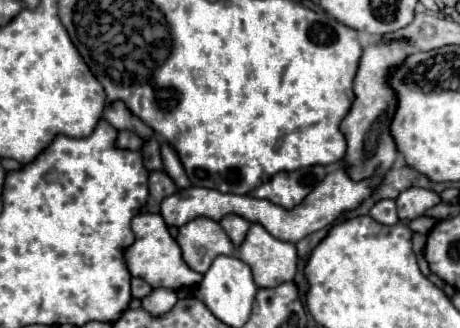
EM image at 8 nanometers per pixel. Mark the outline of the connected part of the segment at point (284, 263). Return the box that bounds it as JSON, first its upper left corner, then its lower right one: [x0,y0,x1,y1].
[238,224,298,288]

